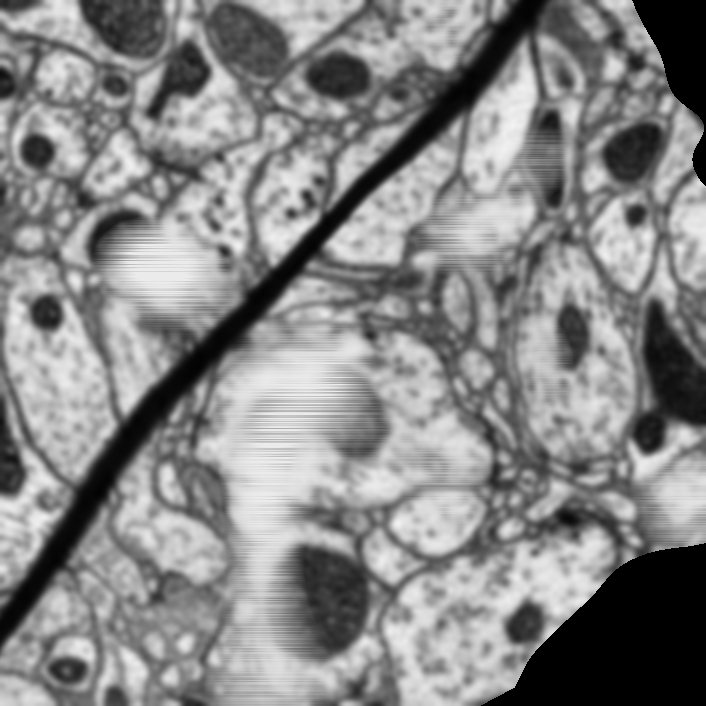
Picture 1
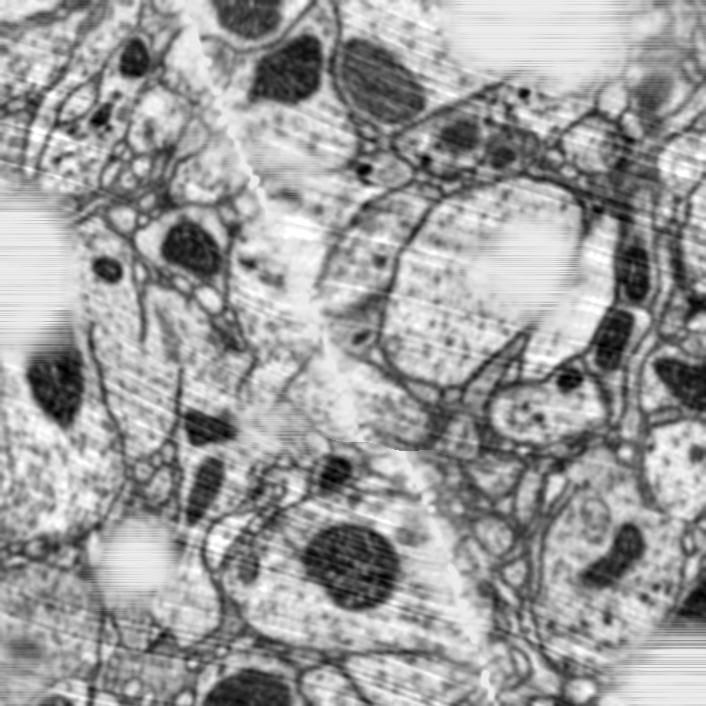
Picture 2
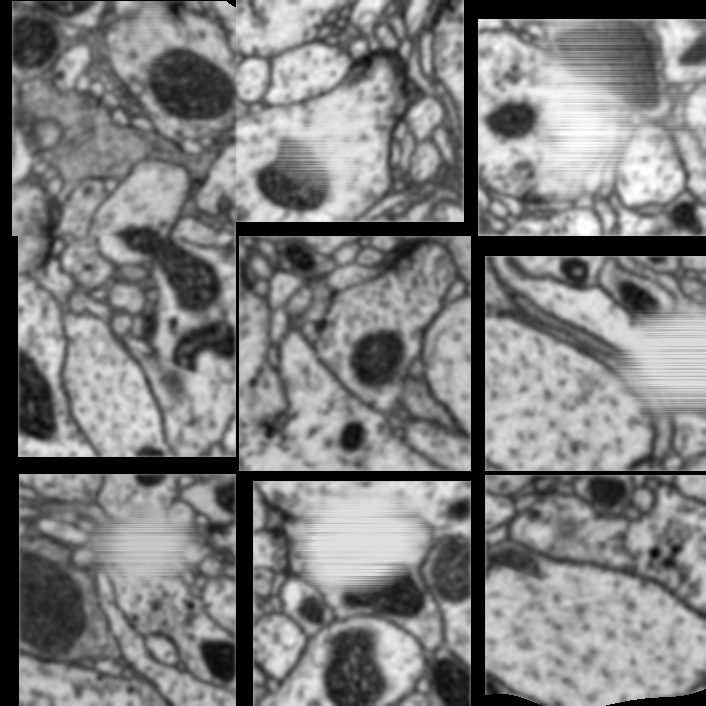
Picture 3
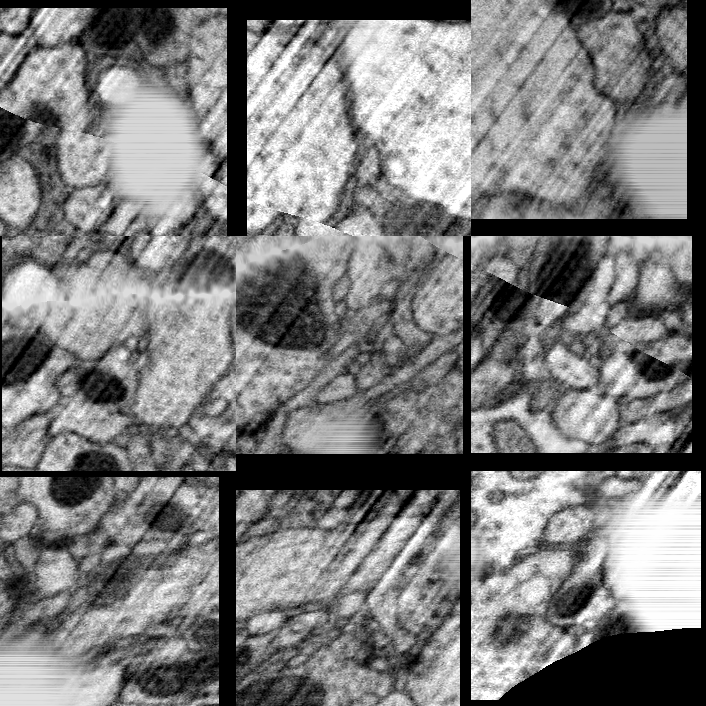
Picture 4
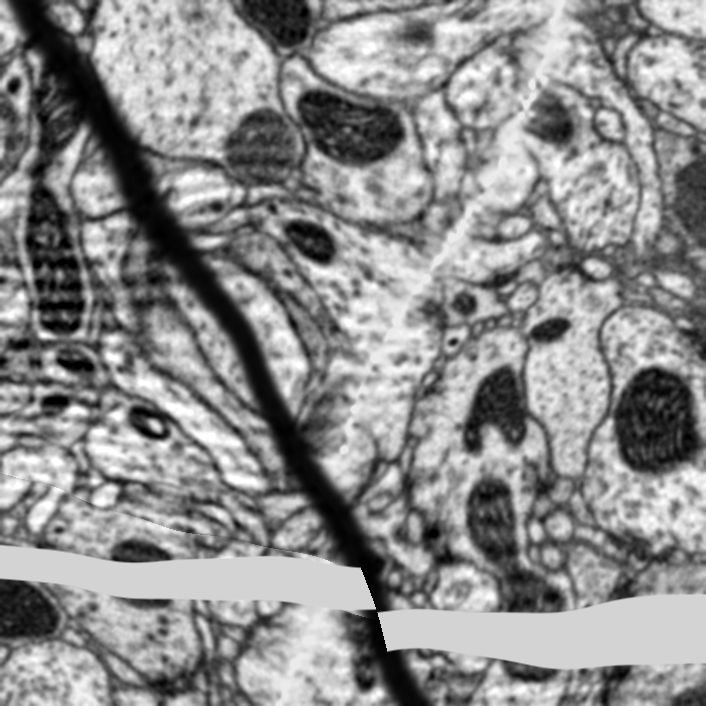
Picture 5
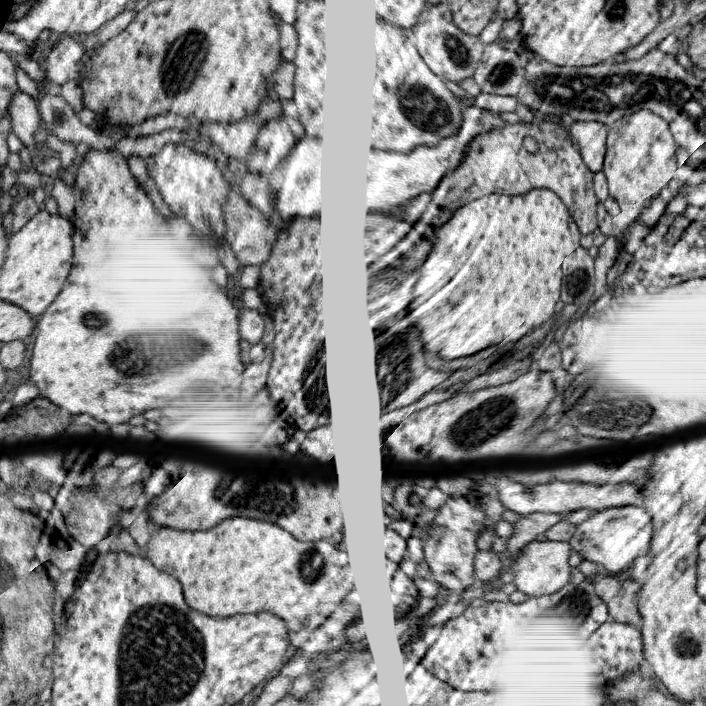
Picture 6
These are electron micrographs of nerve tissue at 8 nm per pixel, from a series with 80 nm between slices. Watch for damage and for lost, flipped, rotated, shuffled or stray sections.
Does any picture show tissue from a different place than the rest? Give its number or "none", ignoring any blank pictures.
4

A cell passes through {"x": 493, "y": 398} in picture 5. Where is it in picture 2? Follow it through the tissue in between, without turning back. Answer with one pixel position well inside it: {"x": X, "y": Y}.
{"x": 229, "y": 437}

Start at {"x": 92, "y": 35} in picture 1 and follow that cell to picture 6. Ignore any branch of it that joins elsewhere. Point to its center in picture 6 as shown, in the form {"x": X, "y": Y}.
{"x": 687, "y": 645}

